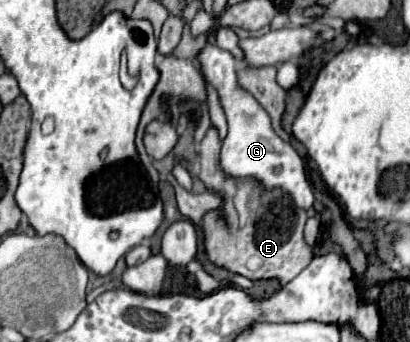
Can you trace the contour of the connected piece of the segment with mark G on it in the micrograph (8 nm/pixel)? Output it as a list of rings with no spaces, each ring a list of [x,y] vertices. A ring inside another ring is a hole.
[[[207,43],[199,51],[199,65],[201,65],[203,77],[207,77],[207,81],[217,89],[221,107],[223,107],[223,111],[227,115],[227,123],[229,123],[229,133],[221,147],[223,173],[231,179],[251,177],[251,179],[259,181],[265,191],[281,189],[287,195],[291,195],[291,199],[297,207],[307,211],[313,205],[313,191],[305,177],[305,161],[297,155],[297,151],[289,143],[281,141],[275,135],[269,115],[255,101],[255,97],[251,97],[247,91],[243,91],[237,85],[233,55],[229,51],[221,51],[213,43]]]

